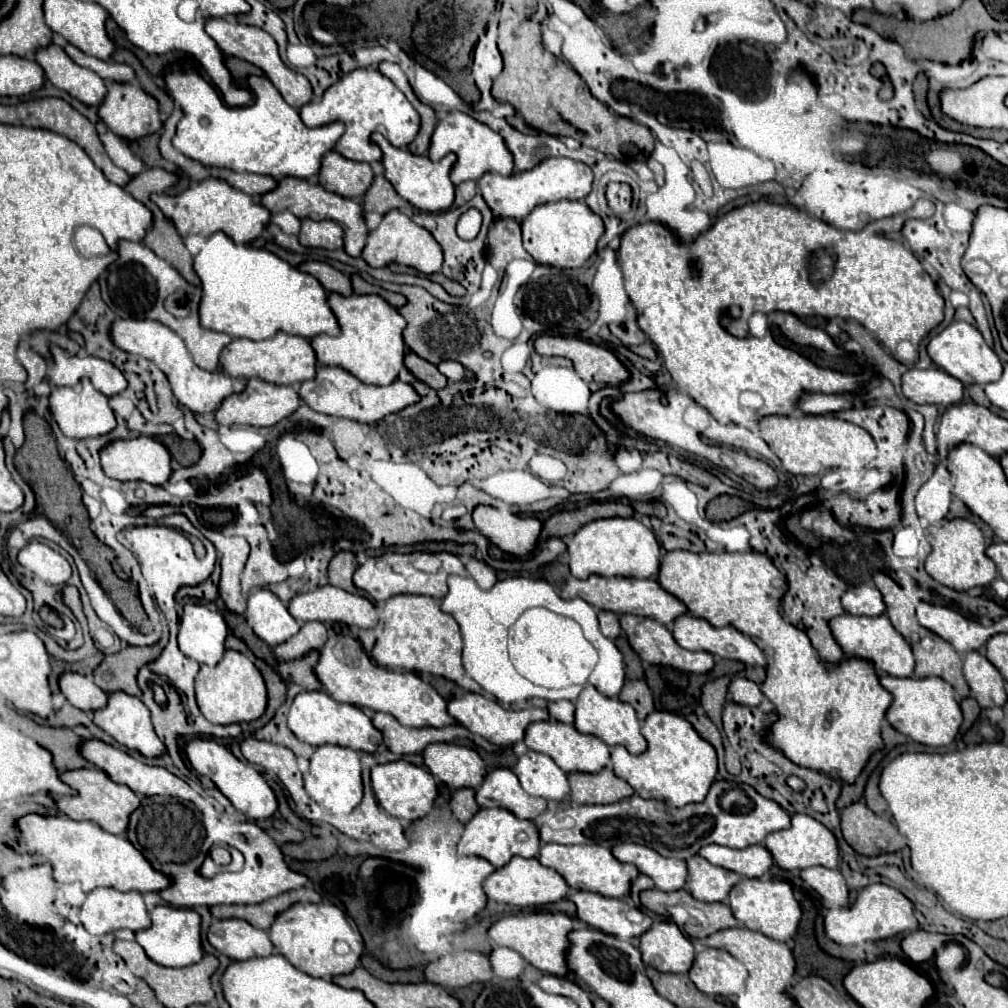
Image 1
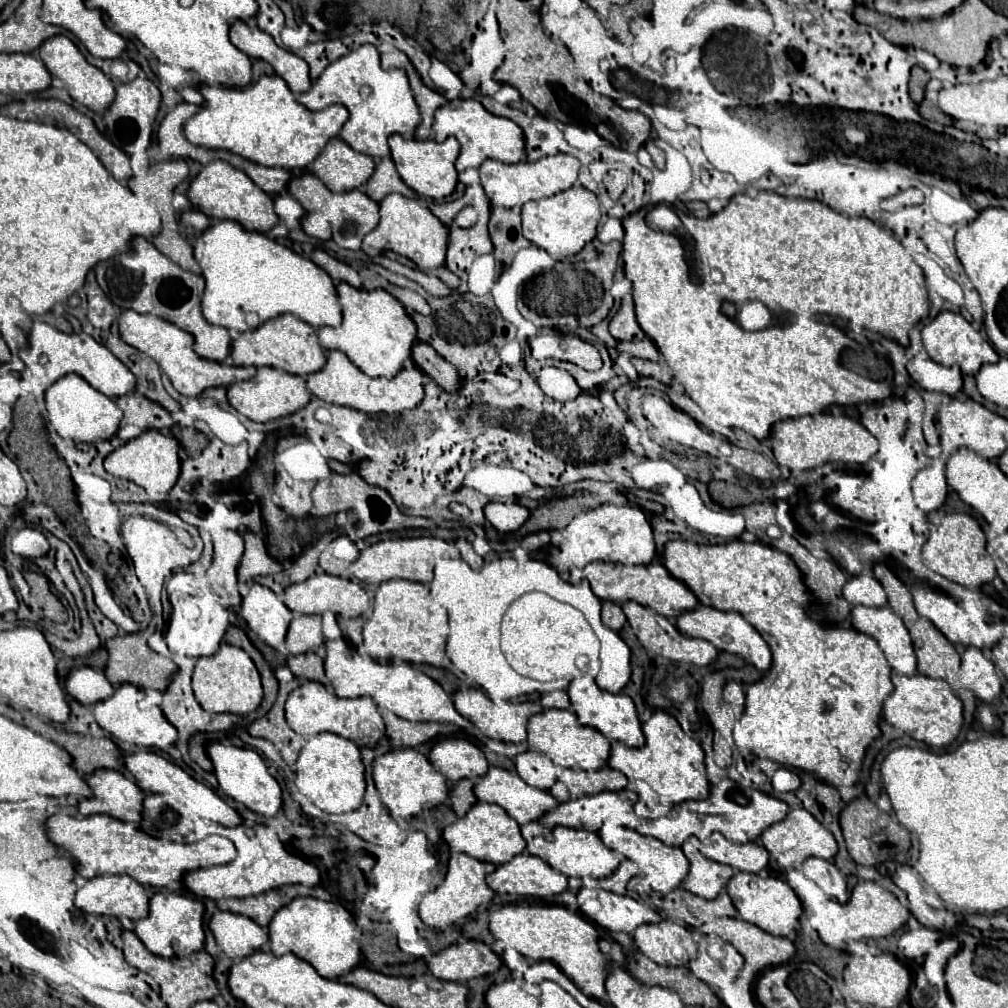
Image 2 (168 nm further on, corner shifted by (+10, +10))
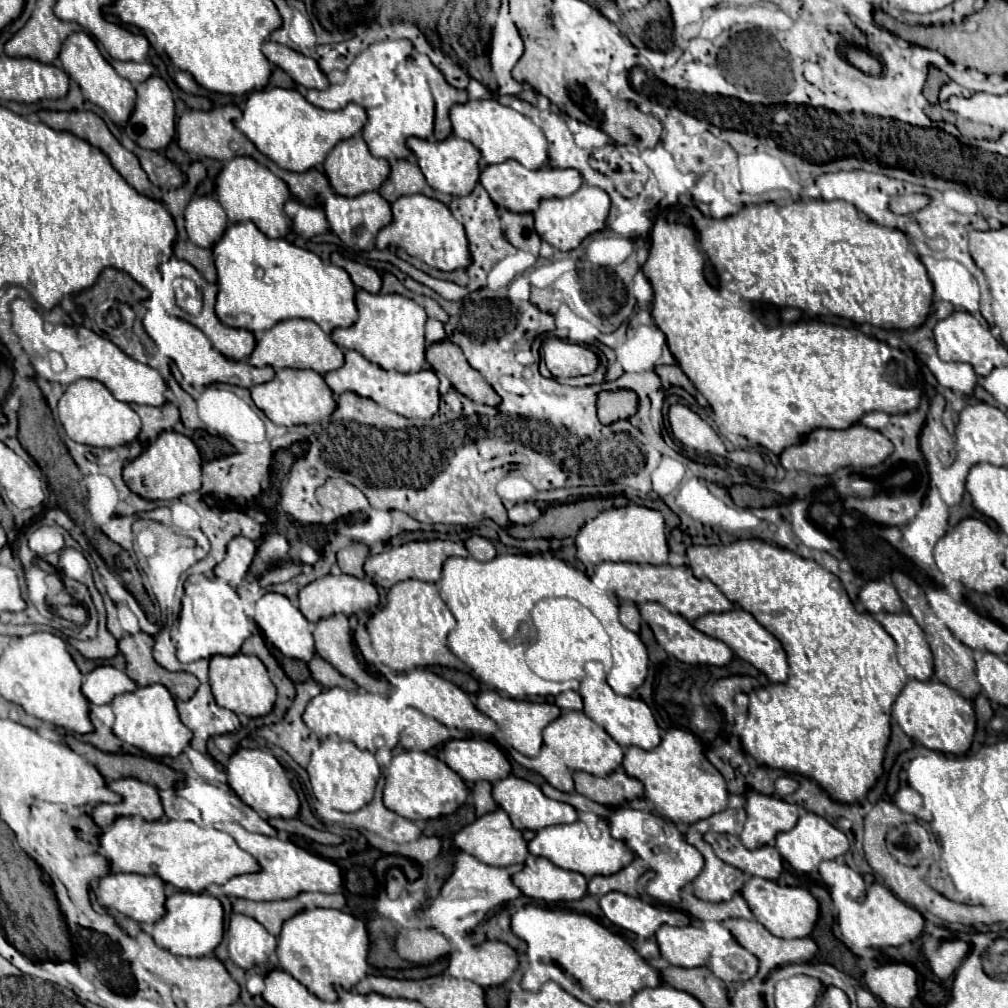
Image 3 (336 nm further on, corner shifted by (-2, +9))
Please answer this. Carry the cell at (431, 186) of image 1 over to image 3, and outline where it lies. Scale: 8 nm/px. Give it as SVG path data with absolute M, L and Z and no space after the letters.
M455 135L443 139L443 141L427 141L427 139L407 139L409 149L415 153L417 163L427 179L427 183L437 191L437 193L447 193L447 195L469 195L473 187L479 181L479 149L475 149L469 141L459 139Z

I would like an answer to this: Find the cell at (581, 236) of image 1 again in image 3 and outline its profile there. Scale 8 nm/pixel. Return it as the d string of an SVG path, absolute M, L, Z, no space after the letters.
M583 183L573 195L565 199L543 199L535 215L535 229L541 239L545 239L551 247L559 251L575 249L587 235L601 231L605 227L605 219L609 215L609 195L593 185Z

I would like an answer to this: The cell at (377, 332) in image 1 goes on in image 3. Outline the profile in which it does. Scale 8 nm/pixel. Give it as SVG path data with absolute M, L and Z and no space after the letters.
M363 289L357 291L355 303L359 309L359 319L347 329L335 329L331 333L333 341L341 349L355 349L365 359L399 373L413 373L425 367L425 335L423 327L427 321L425 309L403 295L373 295Z

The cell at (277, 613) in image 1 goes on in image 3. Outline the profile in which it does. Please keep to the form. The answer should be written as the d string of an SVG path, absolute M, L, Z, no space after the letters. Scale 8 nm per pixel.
M279 593L263 595L255 603L255 621L265 635L265 641L271 647L279 649L285 657L301 659L305 663L309 663L313 659L313 655L315 655L315 645L313 645L313 635L311 635L313 625L303 617L303 613L297 607L291 605L291 601L285 595L279 595Z

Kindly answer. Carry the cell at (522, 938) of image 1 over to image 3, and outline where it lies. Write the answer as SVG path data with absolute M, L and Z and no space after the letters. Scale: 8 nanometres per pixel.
M542 905L513 907L510 913L513 933L529 945L529 953L565 969L597 1001L627 1003L639 989L663 983L659 969L643 961L621 935L611 933L589 915Z

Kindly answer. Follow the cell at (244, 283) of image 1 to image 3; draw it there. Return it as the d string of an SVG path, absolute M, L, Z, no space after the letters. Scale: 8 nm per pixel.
M251 221L229 225L223 239L215 243L213 255L215 255L217 275L219 275L215 313L229 327L243 327L247 331L261 333L271 329L279 321L299 317L299 319L311 319L325 333L331 333L337 327L351 327L351 323L355 323L357 319L357 307L355 307L357 287L353 285L345 269L331 265L331 262L322 260L307 249L287 243L285 239L265 237Z

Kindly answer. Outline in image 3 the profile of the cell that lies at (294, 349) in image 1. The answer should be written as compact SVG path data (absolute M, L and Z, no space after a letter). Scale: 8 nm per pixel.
M289 319L289 321L277 323L273 329L263 333L263 337L257 341L255 351L249 357L249 363L253 367L271 365L275 369L283 369L283 367L313 369L325 375L343 365L343 351L333 343L333 339L317 323L311 323L309 319Z

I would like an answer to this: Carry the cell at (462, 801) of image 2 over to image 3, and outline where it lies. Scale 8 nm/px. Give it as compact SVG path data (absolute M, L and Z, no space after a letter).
M477 781L475 783L473 803L475 803L475 811L479 817L497 809L497 803L491 797L491 783L489 781Z

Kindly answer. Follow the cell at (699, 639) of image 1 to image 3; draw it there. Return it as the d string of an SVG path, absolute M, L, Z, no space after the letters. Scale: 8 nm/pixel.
M741 607L733 609L733 611L725 611L725 613L707 613L703 617L699 617L693 623L699 631L703 631L709 637L715 637L719 641L723 641L725 645L729 645L735 655L739 655L743 661L751 663L755 669L763 671L771 683L785 683L789 677L789 665L787 665L787 655L783 645L779 643L779 639L769 633L763 625L759 625L755 621L755 617L747 611L743 611Z

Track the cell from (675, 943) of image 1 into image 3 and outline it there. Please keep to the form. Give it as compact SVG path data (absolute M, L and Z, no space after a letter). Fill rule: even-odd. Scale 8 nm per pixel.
M659 927L655 941L659 945L661 957L675 967L703 967L709 963L711 945L701 927ZM709 945L709 951L707 951Z

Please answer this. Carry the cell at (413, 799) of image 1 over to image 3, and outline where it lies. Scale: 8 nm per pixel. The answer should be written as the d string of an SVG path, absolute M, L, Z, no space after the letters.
M401 751L391 759L385 775L383 803L387 809L411 821L437 819L441 815L455 813L467 799L467 787L463 779L447 767L445 761L423 751Z

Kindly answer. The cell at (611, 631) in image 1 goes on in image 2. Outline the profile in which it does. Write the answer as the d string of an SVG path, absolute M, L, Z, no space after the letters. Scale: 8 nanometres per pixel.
M603 602L603 626L611 630L619 630L625 624L625 616L621 612L621 606L615 602Z

